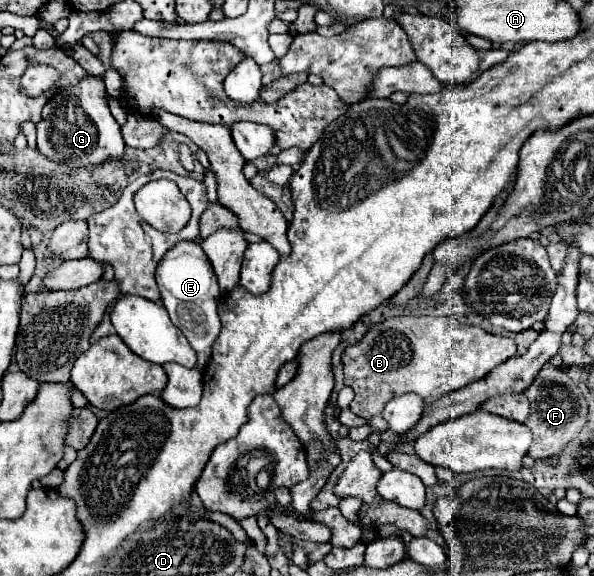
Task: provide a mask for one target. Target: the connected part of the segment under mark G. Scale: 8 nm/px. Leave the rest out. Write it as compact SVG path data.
M88 75L76 87L60 87L52 99L44 105L42 121L38 127L38 149L42 155L64 161L70 167L100 165L108 157L120 157L124 153L124 139L120 125L110 113L104 79Z

